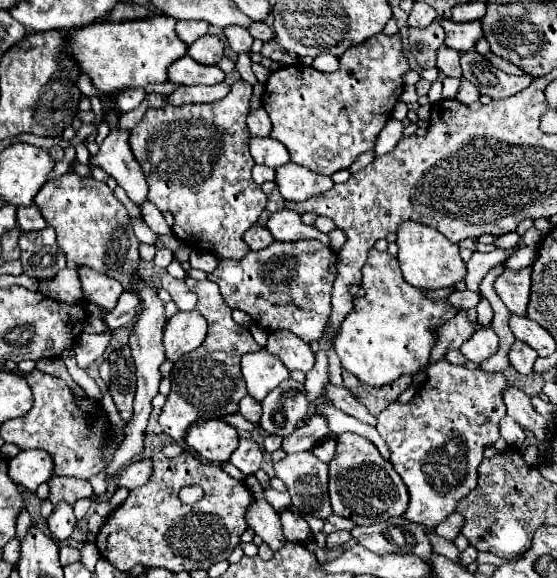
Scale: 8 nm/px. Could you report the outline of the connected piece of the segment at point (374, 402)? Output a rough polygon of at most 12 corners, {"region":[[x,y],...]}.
{"region":[[342,372],[344,386],[360,404],[378,416],[394,404],[412,383],[403,374],[384,388],[364,386],[350,372]]}

